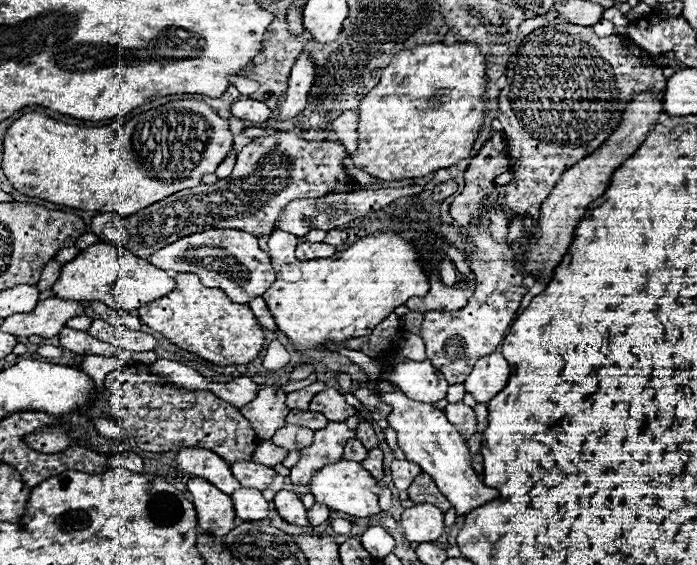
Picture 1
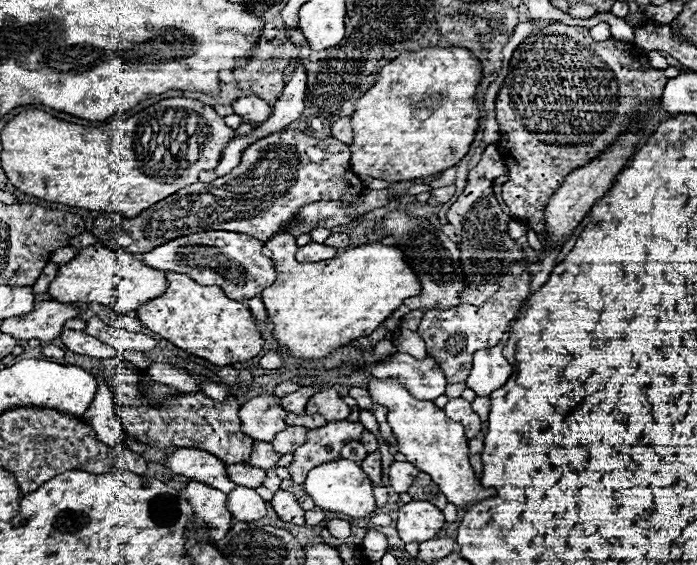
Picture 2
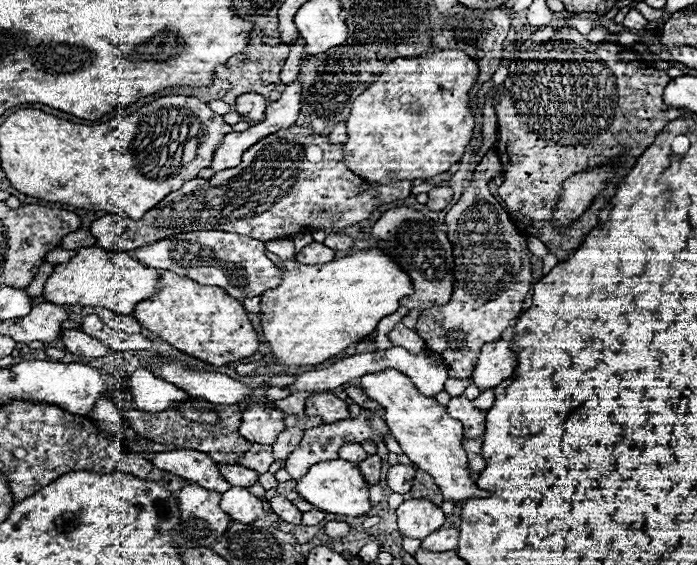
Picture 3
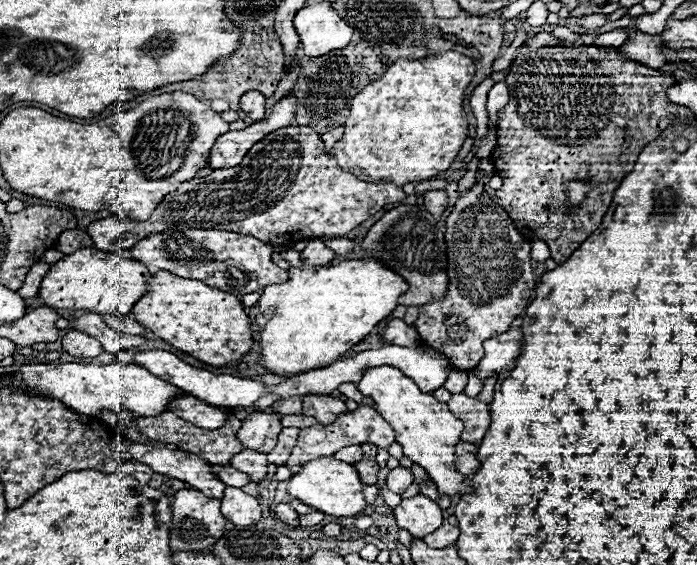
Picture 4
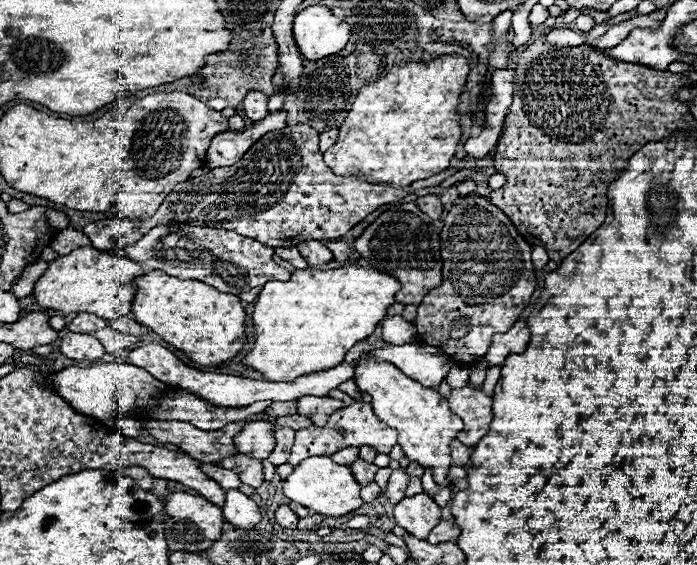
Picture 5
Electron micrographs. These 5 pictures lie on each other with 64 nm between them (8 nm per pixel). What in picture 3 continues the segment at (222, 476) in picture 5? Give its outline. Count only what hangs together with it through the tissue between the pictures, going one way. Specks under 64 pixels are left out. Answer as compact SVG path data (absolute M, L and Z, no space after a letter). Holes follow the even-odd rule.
M222 464L220 472L232 486L252 486L258 482L256 470L250 470L250 468L238 466L238 464Z

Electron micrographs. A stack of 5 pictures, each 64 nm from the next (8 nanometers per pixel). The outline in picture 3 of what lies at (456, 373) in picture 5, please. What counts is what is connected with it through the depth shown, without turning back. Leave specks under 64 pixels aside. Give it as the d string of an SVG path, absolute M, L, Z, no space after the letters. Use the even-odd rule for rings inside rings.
M448 378L444 390L450 394L450 396L460 396L466 388L470 386L470 380L458 380L458 378Z

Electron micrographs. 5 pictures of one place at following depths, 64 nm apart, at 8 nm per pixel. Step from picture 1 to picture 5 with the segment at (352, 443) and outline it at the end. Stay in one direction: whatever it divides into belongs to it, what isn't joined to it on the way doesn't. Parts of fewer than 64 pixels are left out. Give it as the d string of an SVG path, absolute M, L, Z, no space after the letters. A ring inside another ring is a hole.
M354 446L342 448L340 452L332 454L332 460L338 462L338 464L346 464L346 466L348 466L348 464L352 464L352 462L358 460L358 450L360 450L360 448L354 448Z

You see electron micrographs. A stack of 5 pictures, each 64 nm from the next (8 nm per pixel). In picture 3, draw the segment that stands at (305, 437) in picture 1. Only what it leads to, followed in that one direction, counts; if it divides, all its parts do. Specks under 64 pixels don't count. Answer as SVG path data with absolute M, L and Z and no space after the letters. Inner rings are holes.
M286 428L284 432L280 432L278 438L276 438L276 442L272 444L274 458L276 460L288 458L290 452L294 452L294 448L298 446L300 440L302 440L302 428Z

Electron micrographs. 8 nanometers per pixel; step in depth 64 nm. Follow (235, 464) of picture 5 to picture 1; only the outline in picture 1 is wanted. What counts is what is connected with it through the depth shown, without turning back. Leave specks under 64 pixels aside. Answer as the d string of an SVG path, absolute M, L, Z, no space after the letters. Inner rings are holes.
M262 440L258 444L258 448L254 450L254 462L260 462L260 464L270 466L270 468L274 468L280 462L284 462L286 456L288 456L288 450L278 448L272 440Z

